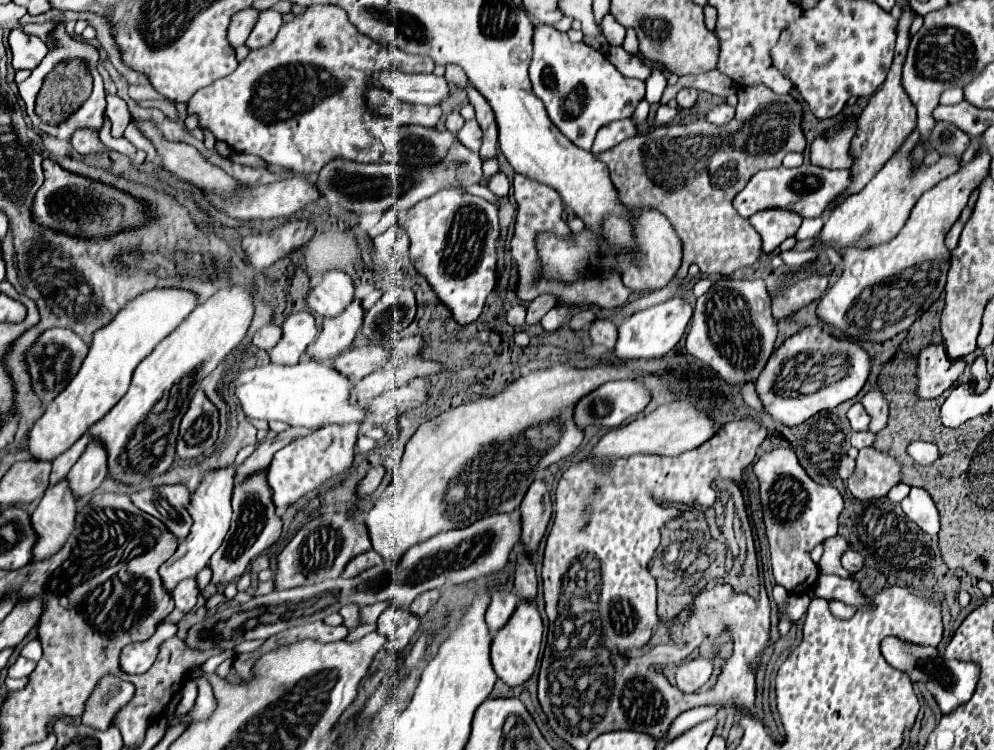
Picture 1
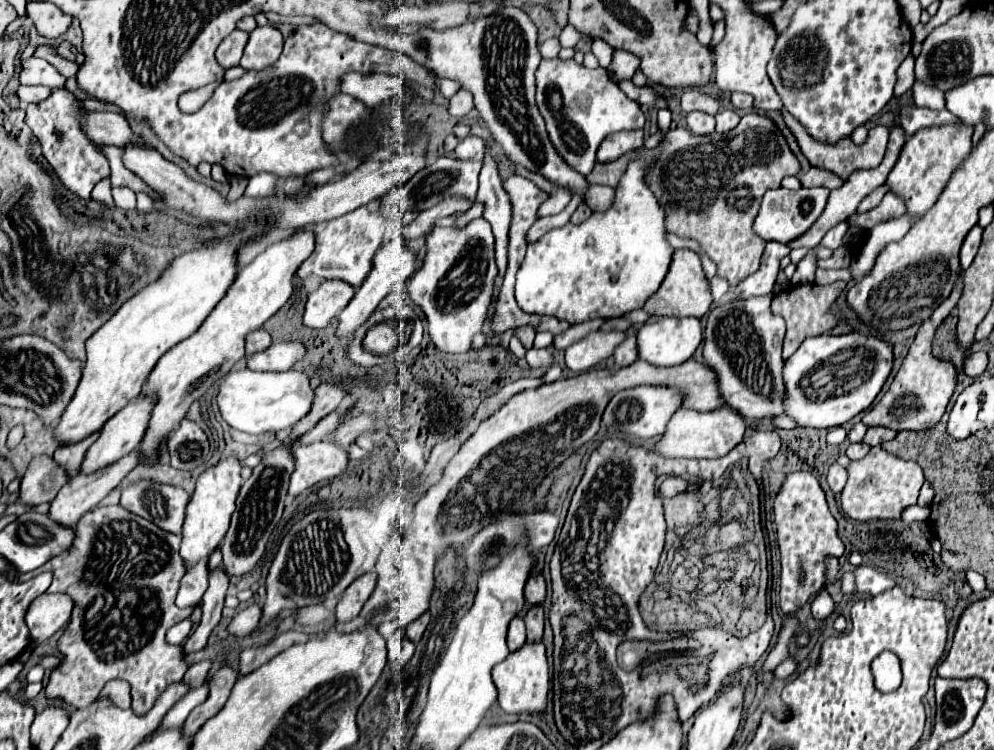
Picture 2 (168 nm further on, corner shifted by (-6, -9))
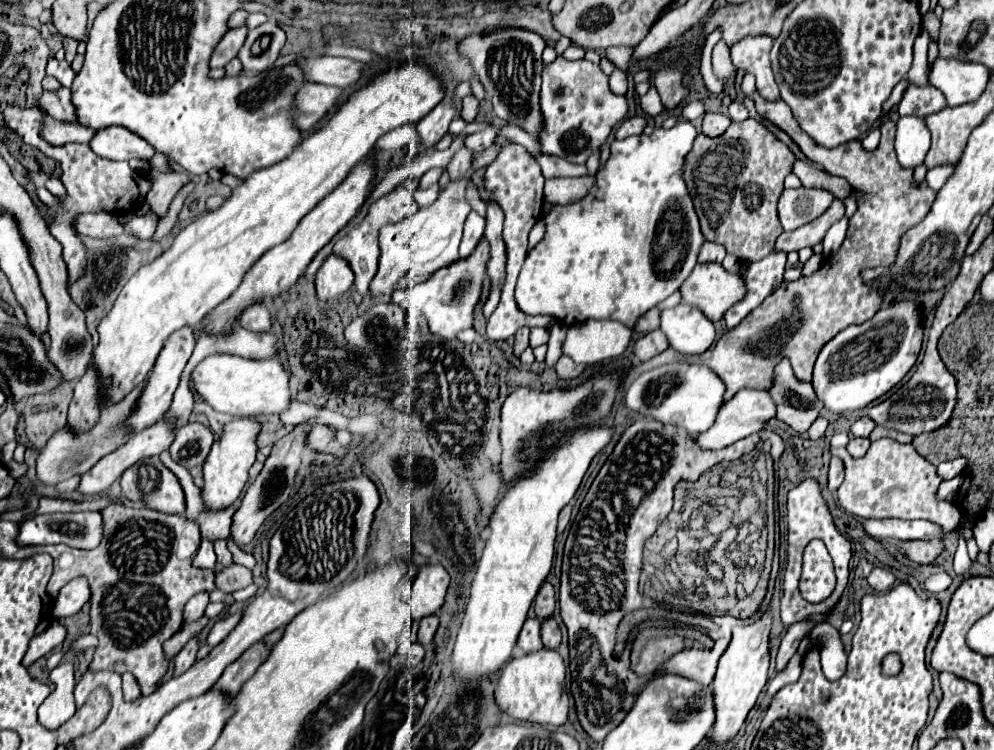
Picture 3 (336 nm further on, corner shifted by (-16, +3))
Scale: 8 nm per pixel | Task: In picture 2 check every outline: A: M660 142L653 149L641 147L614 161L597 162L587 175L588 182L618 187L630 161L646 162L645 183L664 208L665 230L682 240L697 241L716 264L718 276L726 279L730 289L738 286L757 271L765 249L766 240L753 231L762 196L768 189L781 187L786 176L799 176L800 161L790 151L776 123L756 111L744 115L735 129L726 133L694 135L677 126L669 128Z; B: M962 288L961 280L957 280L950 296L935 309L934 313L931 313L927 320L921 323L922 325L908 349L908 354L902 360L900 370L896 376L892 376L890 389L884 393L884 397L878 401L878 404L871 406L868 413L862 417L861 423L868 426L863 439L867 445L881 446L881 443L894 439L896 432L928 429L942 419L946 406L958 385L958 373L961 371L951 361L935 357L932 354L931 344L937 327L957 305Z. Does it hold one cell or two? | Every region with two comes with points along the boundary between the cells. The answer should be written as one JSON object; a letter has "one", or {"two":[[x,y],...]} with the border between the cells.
{"A":"one","B":{"two":[[868,428],[873,425],[882,425],[891,428],[895,432]]}}

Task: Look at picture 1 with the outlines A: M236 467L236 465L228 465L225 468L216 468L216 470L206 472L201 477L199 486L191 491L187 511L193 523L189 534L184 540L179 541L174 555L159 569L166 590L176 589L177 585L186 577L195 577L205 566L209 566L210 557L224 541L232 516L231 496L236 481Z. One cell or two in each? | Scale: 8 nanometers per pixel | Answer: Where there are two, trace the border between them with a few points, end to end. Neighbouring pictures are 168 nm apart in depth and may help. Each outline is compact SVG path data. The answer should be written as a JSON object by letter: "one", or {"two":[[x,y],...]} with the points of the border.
{"A":"one"}

